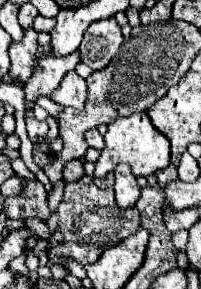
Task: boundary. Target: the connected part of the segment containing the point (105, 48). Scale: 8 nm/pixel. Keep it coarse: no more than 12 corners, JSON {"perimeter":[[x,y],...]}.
{"perimeter":[[99,19],[81,41],[81,63],[99,71],[123,43],[117,21]]}

